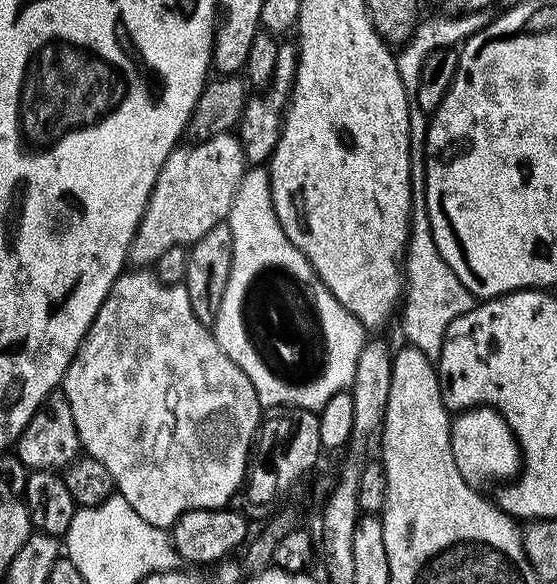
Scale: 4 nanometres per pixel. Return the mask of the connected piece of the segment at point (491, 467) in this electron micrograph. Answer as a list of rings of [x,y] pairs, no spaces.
[[[480,405],[455,415],[451,426],[451,449],[463,480],[473,486],[484,482],[506,482],[519,475],[523,463],[516,436],[495,408]]]

